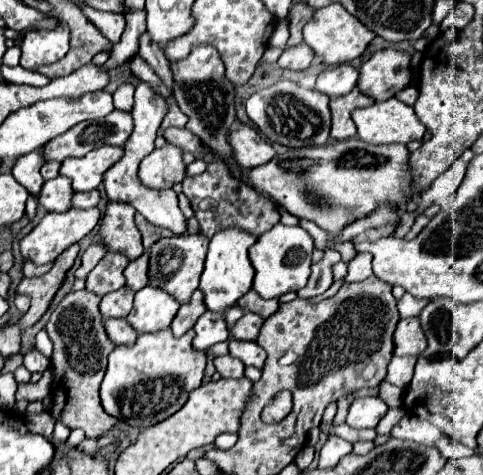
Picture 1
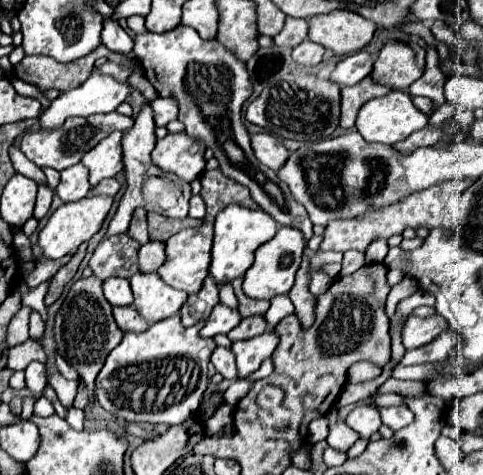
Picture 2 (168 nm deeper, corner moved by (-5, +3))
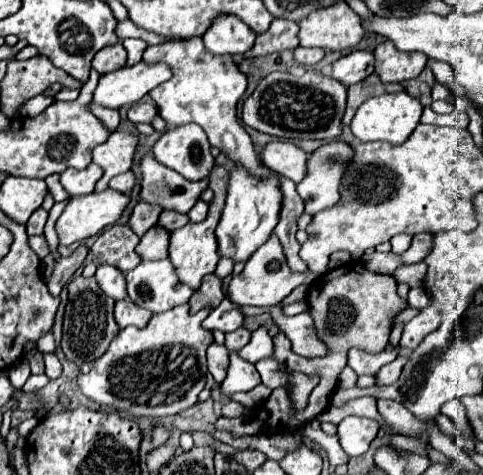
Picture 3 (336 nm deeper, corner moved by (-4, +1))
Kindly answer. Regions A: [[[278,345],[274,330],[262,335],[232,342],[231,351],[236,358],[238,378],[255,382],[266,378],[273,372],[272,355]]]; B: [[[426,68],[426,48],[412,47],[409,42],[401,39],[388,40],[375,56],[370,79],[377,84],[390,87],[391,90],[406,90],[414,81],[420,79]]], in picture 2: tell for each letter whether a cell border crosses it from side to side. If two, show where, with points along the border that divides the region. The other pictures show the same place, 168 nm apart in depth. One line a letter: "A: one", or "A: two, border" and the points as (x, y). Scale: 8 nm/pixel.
A: two, border (271, 358), (268, 357), (246, 378)
B: one

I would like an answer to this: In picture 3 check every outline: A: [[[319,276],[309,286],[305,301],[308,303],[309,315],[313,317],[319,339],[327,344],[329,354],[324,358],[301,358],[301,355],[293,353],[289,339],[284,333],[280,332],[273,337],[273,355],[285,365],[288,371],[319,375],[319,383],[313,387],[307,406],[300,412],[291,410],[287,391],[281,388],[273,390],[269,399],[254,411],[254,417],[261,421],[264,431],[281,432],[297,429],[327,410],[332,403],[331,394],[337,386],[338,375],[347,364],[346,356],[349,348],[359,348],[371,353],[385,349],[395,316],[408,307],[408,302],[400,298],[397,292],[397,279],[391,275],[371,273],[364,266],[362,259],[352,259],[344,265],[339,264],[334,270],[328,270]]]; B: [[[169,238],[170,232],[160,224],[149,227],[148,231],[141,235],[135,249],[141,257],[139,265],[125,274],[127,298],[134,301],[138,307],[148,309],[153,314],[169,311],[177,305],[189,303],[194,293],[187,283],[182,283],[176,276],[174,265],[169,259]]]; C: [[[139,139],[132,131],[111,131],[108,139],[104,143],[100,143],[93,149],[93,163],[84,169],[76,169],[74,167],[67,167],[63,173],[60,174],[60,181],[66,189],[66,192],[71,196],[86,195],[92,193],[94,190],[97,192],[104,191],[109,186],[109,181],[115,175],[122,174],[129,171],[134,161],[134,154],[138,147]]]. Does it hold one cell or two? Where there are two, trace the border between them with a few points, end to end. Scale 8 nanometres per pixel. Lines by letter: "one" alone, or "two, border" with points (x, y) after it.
A: one
B: two, border (168, 258), (154, 259), (141, 260)
C: two, border (93, 163), (102, 170), (101, 177), (95, 183), (95, 189)

